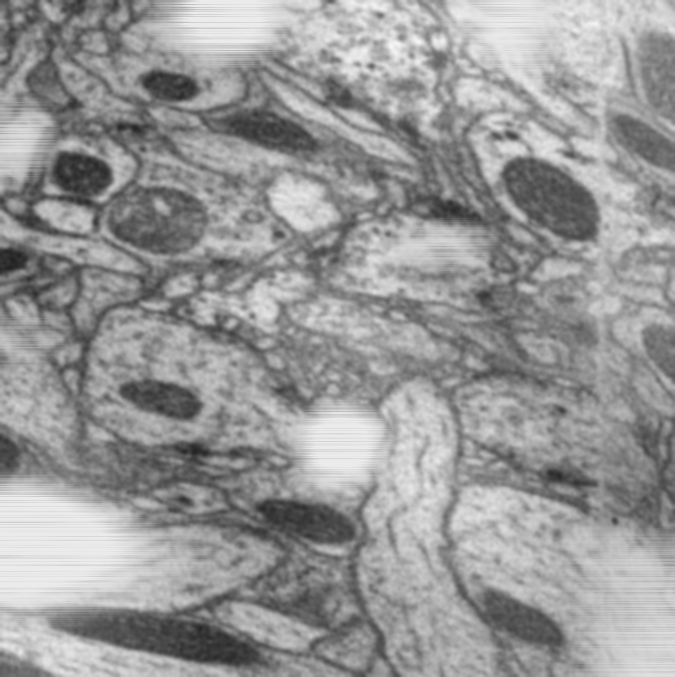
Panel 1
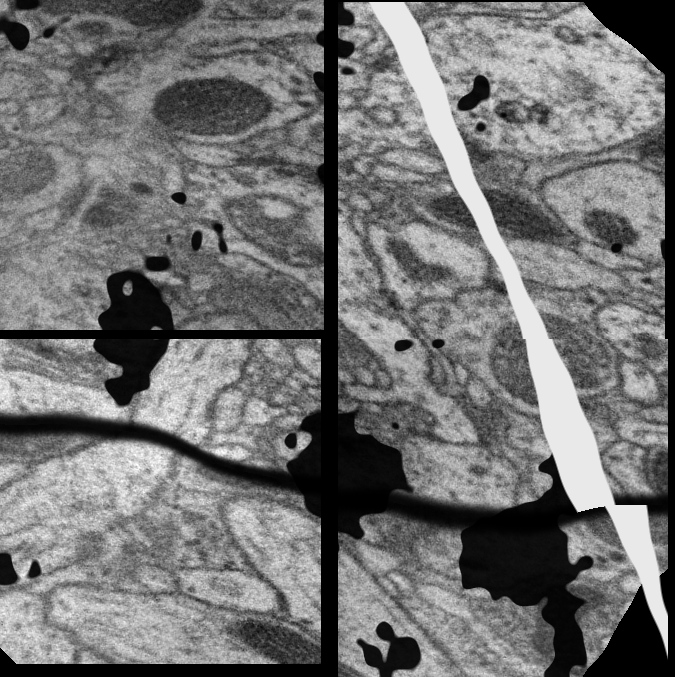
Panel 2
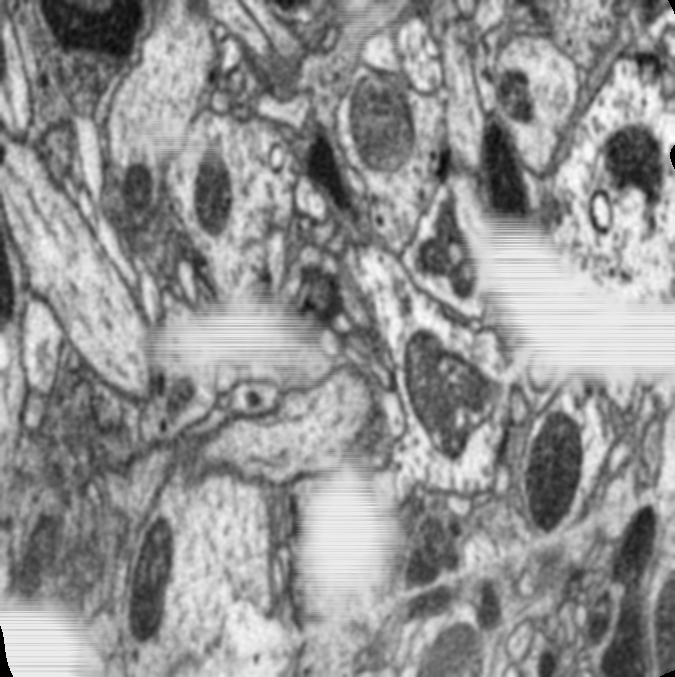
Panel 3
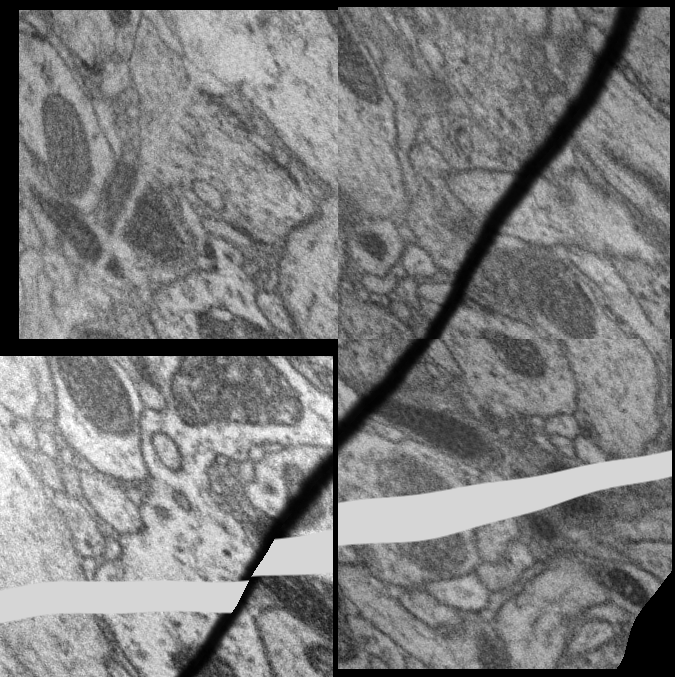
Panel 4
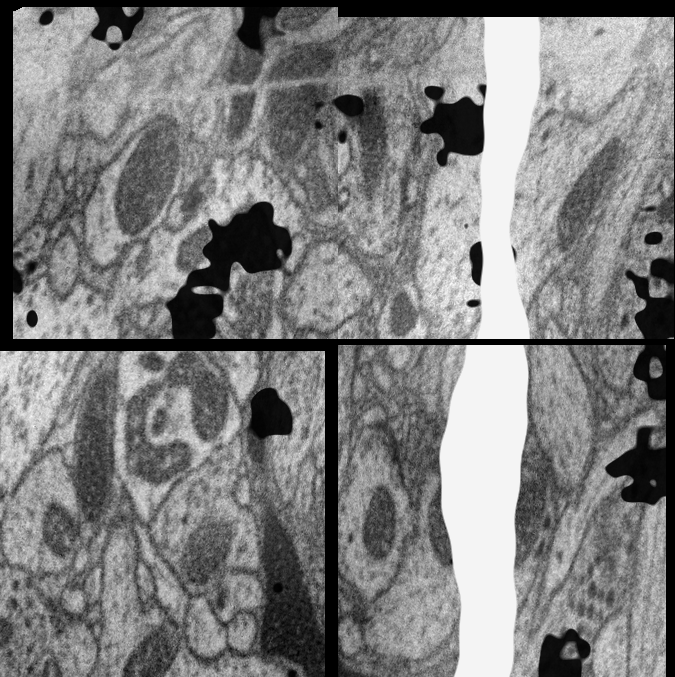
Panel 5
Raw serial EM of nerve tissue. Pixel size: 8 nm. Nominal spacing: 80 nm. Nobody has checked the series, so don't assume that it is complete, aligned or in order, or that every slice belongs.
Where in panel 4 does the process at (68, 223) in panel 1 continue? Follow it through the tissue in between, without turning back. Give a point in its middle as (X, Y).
(468, 593)

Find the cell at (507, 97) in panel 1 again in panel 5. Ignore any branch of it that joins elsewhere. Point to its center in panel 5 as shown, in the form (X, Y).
(64, 258)

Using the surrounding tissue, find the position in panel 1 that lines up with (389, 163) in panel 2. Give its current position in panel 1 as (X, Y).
(381, 139)

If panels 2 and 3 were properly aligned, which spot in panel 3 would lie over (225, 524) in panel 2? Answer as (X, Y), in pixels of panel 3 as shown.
(108, 379)

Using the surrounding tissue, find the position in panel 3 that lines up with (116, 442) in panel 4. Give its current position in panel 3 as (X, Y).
(574, 402)

